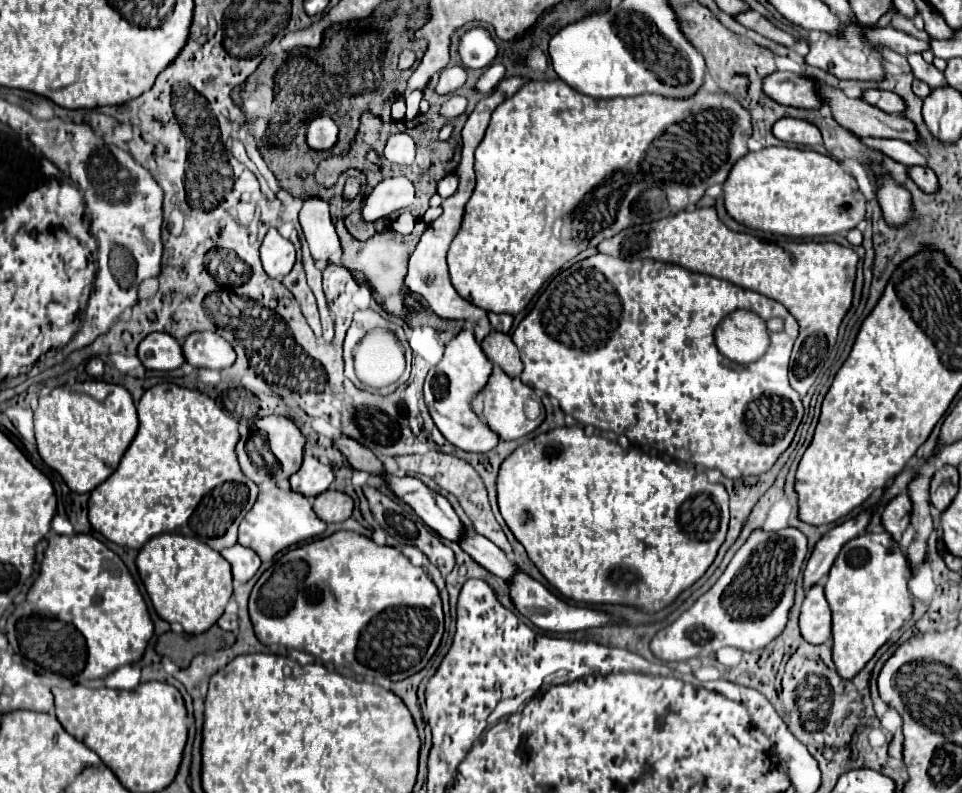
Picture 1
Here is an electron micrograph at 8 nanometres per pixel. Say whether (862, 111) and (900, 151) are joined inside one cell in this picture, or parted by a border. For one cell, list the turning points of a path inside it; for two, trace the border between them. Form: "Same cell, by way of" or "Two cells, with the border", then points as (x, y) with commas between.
Two cells, with the border (861, 138), (893, 139), (895, 141), (904, 141), (908, 142), (908, 144), (913, 144), (917, 146)

